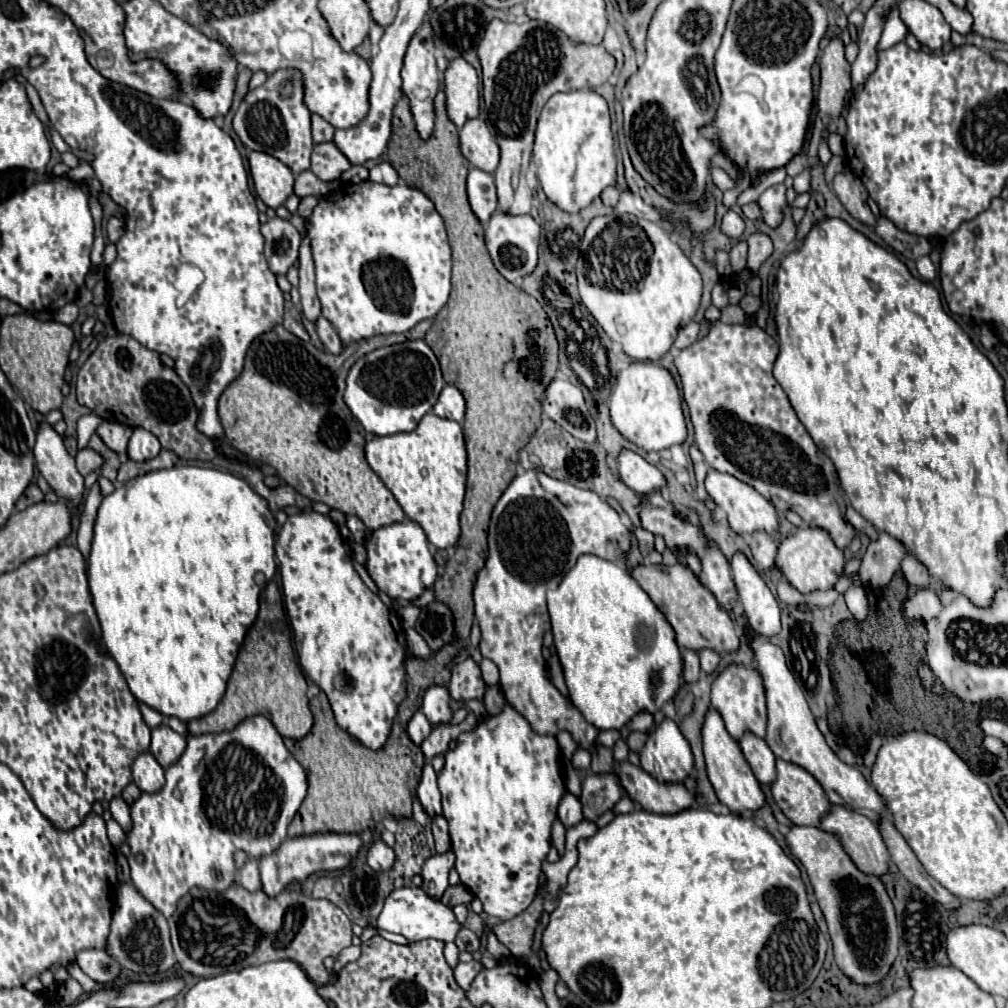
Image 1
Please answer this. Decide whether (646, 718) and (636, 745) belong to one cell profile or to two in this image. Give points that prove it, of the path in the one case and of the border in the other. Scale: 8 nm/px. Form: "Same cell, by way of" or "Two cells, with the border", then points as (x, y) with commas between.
Two cells, with the border (626, 741), (631, 732), (642, 731), (643, 733), (647, 733)

